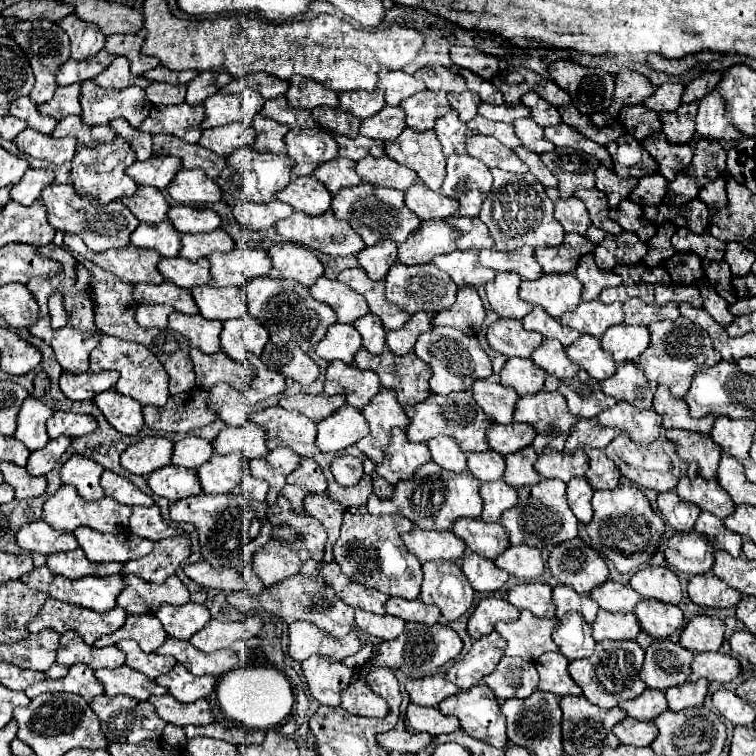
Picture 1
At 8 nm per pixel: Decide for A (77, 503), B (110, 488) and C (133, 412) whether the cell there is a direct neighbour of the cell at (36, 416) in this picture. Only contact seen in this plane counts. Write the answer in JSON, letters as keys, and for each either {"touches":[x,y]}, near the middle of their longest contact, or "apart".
{"A":"apart","B":"apart","C":"apart"}

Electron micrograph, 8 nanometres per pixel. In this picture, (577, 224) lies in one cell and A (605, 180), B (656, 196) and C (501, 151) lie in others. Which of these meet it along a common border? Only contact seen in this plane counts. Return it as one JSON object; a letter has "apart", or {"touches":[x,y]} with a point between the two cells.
{"A":"apart","B":"apart","C":"apart"}

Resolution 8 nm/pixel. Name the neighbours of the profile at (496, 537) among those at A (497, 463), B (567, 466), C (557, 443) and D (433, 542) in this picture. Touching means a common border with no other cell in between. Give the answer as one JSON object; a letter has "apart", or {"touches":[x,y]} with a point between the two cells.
{"A":"apart","B":"apart","C":"apart","D":{"touches":[460,538]}}

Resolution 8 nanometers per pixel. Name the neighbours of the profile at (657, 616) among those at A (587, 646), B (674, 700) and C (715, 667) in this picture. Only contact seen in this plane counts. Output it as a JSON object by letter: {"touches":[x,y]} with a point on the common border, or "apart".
{"A":"apart","B":"apart","C":"apart"}

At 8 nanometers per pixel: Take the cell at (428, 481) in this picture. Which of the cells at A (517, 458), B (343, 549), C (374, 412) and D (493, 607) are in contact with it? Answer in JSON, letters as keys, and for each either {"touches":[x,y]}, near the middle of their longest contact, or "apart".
{"A":"apart","B":{"touches":[389,514]},"C":"apart","D":"apart"}

